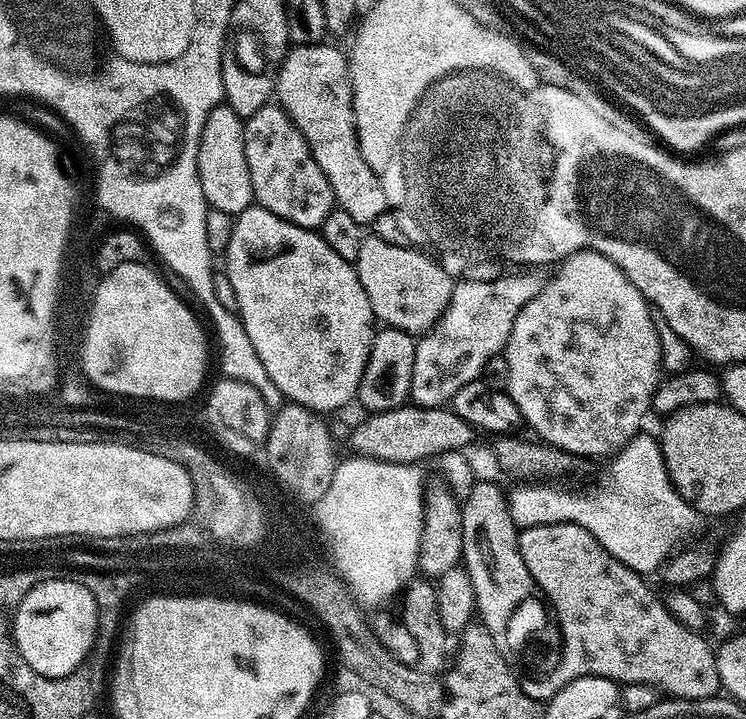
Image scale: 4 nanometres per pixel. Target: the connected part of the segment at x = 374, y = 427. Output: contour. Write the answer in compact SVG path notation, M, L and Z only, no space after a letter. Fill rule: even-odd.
M407 404L392 411L371 413L349 433L350 449L357 456L396 464L418 464L447 452L465 451L476 430L449 407L422 408Z

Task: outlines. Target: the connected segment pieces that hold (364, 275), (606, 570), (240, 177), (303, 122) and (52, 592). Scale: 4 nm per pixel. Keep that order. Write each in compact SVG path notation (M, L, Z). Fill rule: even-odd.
M374 234L365 235L354 267L366 298L370 298L373 317L381 325L403 332L429 332L442 318L452 297L453 276L427 251L390 246L390 242L382 242Z
M543 524L542 526L530 526L529 528L519 529L520 552L522 559L526 564L527 570L532 575L533 585L537 589L544 591L543 599L550 605L551 611L556 611L556 620L560 623L559 639L562 641L563 649L563 665L559 670L553 669L551 677L542 686L528 685L523 688L525 694L530 698L547 702L551 700L554 694L558 694L558 690L562 690L570 682L574 682L583 676L601 676L607 680L615 680L617 684L623 686L625 684L650 684L658 686L661 693L667 694L672 698L681 700L705 700L711 696L717 695L721 691L720 679L718 678L718 666L716 665L716 653L713 645L708 645L703 635L692 632L686 626L682 626L682 622L678 622L678 618L674 618L674 614L668 612L663 599L659 595L652 596L652 592L648 589L648 584L643 575L634 570L630 570L625 564L620 564L618 558L614 558L607 550L604 549L596 541L593 536L586 530L582 530L582 526L577 524Z
M221 102L206 118L198 142L198 178L202 182L202 194L209 208L217 208L233 218L253 207L254 197L250 186L250 166L246 166L244 145L244 120L234 114L226 102Z
M328 43L298 44L289 47L279 61L280 69L274 72L274 96L285 114L306 138L310 152L314 154L314 160L318 162L318 166L322 166L322 174L326 174L334 190L338 207L346 210L346 214L351 214L354 222L368 226L378 218L378 214L389 211L388 199L379 175L362 156L356 137L356 115L352 109L352 79L348 69L348 56L345 49L343 52L342 49Z
M57 578L42 582L22 598L22 602L14 609L16 618L10 622L10 634L14 639L14 647L20 653L21 660L29 664L38 674L46 678L62 678L72 673L76 667L90 655L97 635L99 614L96 610L95 599L87 586L81 584L79 579L63 580Z

